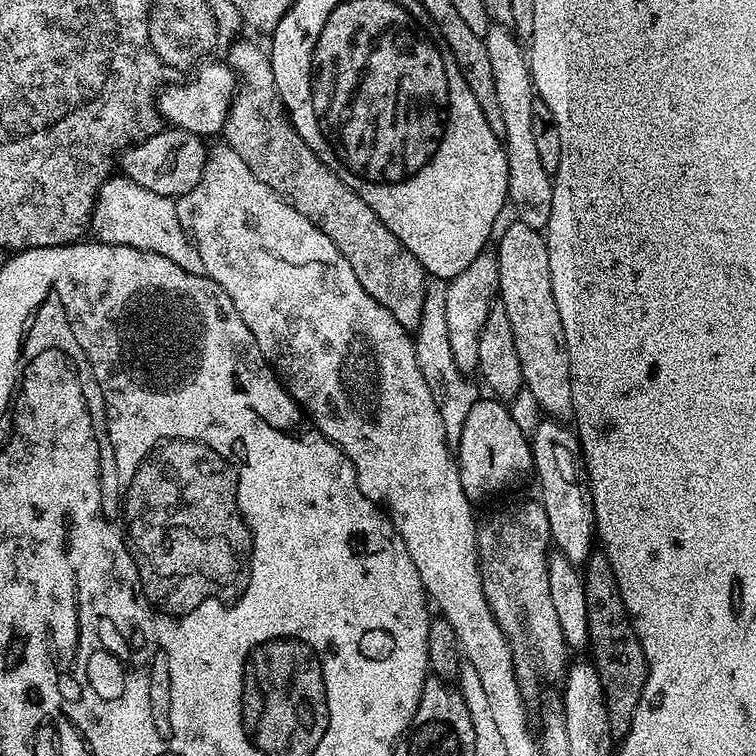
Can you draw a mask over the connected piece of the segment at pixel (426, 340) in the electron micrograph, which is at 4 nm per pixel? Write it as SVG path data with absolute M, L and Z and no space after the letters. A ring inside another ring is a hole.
M433 279L428 285L422 306L422 322L414 329L414 343L418 366L422 370L422 378L426 378L426 386L430 394L434 394L434 402L438 406L438 414L442 414L442 430L446 430L446 442L449 448L460 447L462 426L466 426L466 418L470 414L470 406L478 398L476 388L469 377L458 370L454 362L454 353L450 350L450 333L446 330L446 290L447 283Z

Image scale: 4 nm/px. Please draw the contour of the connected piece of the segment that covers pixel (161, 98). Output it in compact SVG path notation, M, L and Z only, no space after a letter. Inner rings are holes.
M227 63L207 64L199 69L201 72L193 80L169 84L158 96L158 111L171 127L192 132L201 138L209 138L215 132L216 135L223 133L228 107L238 91L237 73Z

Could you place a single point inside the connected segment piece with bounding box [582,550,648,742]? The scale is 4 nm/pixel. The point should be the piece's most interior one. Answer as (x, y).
(620, 662)

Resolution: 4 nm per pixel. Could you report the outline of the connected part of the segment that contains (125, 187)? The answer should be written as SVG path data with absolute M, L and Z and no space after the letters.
M113 174L105 180L96 197L96 208L92 212L91 231L96 231L95 239L101 244L121 244L170 258L182 270L190 274L204 275L202 254L198 254L195 244L186 235L182 222L176 213L176 200L171 196L154 194L138 186L123 174Z

